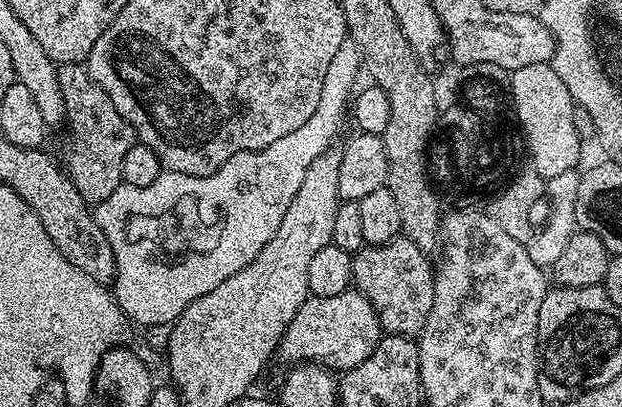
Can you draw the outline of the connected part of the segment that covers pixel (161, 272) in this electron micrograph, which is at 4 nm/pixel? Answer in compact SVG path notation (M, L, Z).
M345 40L329 62L329 71L325 71L325 87L321 91L317 111L313 111L313 115L309 115L309 119L305 119L293 135L285 135L285 139L277 139L277 143L269 143L269 147L264 149L233 155L233 159L225 162L216 173L204 177L164 171L153 183L149 183L149 187L119 185L109 199L94 206L95 221L105 239L109 239L109 247L113 247L115 256L113 294L121 311L132 323L144 327L170 326L183 314L185 307L193 303L193 299L209 295L213 287L225 283L229 275L237 275L241 267L257 259L261 247L277 235L277 227L281 227L285 211L289 211L289 203L293 203L293 197L301 191L309 163L332 148L334 141L331 140L338 135L343 116L344 119L348 116L349 102L359 73L361 77L359 49L354 41Z

